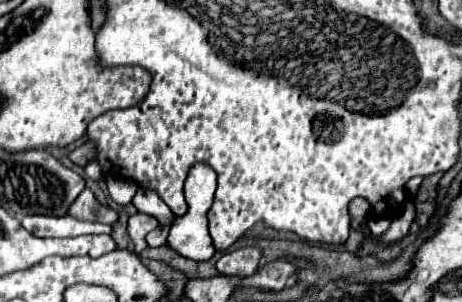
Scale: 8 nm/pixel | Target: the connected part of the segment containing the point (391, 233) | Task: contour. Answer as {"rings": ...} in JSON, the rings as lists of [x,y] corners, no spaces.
{"rings":[[[411,202],[411,206],[407,206],[405,212],[403,212],[397,220],[391,222],[391,228],[389,228],[379,240],[383,240],[383,242],[395,242],[395,240],[401,240],[401,238],[409,232],[413,220],[415,220],[415,202]]]}

